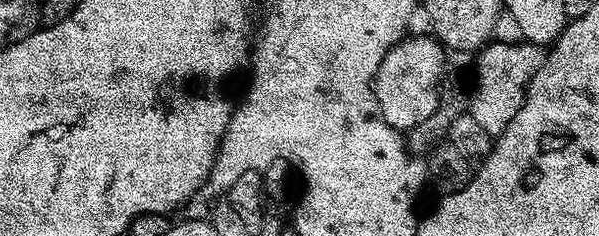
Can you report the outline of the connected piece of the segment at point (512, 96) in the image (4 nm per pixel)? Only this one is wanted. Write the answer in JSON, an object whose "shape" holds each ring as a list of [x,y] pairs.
{"shape":[[[491,41],[477,52],[476,58],[478,58],[478,68],[474,71],[474,91],[472,87],[472,94],[468,99],[468,113],[476,119],[476,123],[481,128],[486,129],[493,137],[497,137],[510,124],[512,117],[516,117],[526,96],[526,86],[530,84],[530,78],[538,72],[538,67],[544,58],[544,51],[539,44],[527,41],[512,44]]]}

